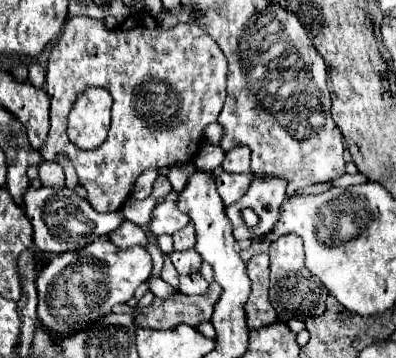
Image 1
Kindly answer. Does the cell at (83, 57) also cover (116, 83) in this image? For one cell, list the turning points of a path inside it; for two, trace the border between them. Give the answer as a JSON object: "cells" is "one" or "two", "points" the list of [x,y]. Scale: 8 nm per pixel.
{"cells":"one","points":[[103,61]]}

